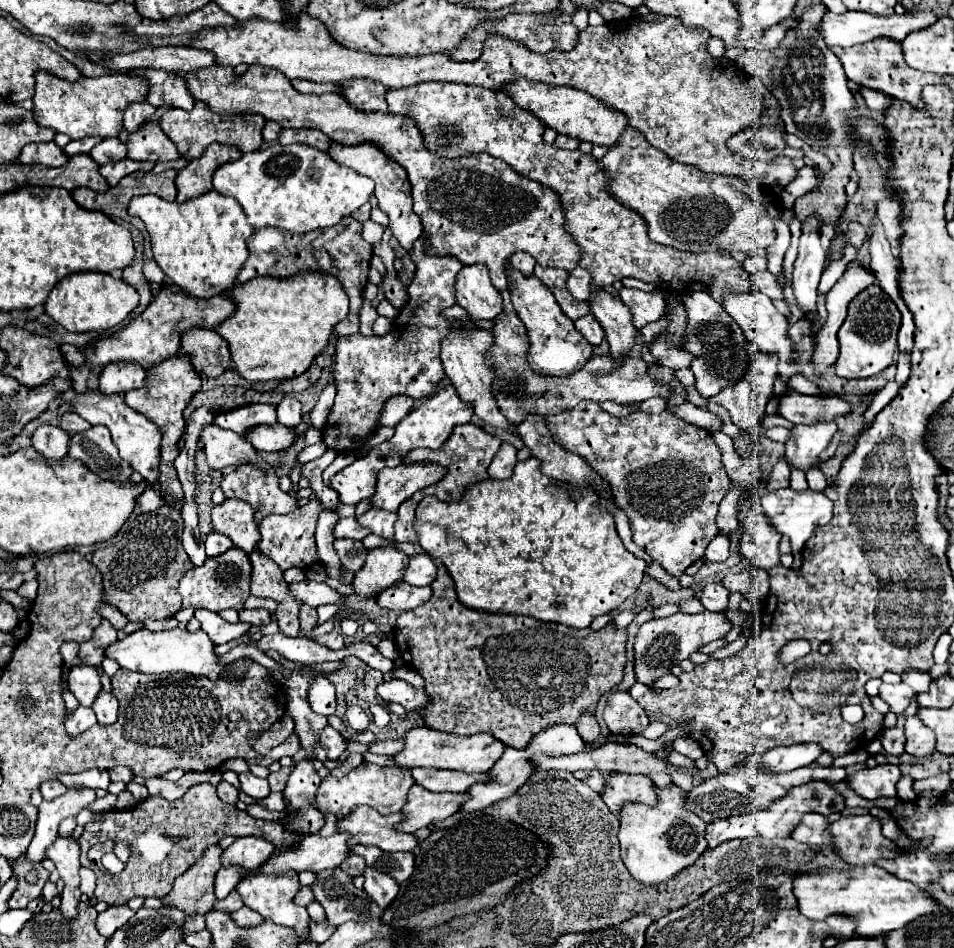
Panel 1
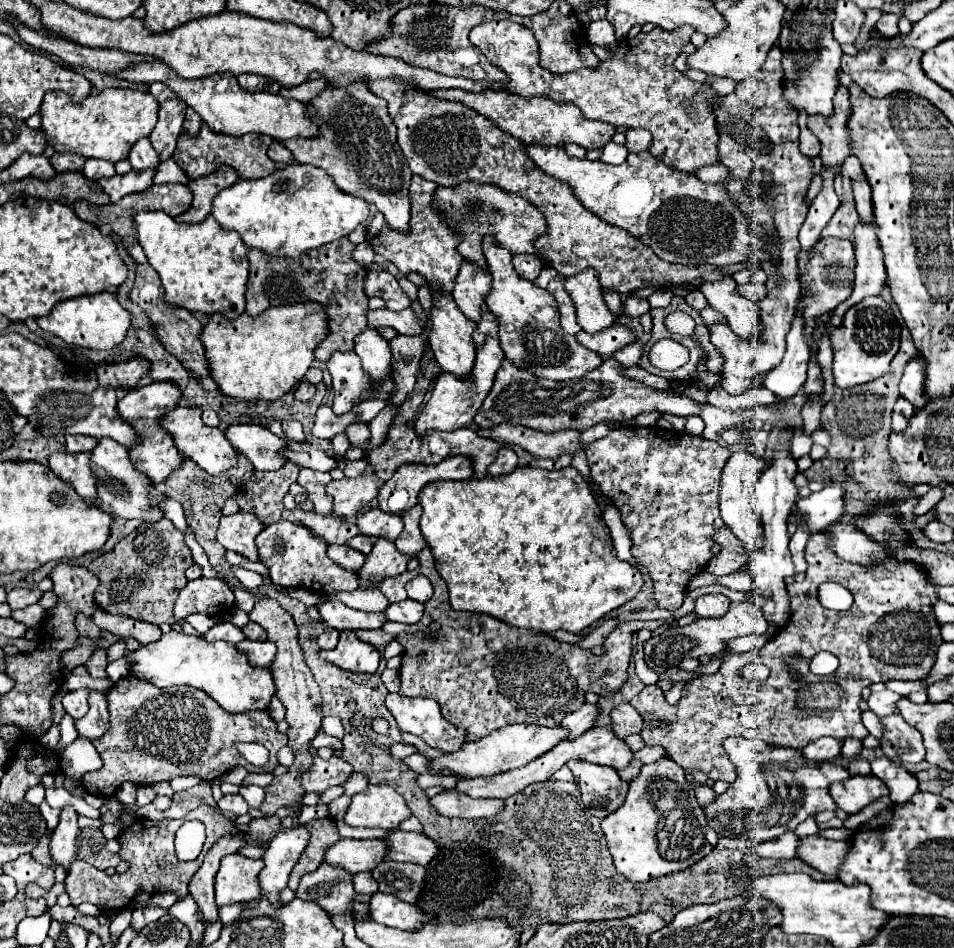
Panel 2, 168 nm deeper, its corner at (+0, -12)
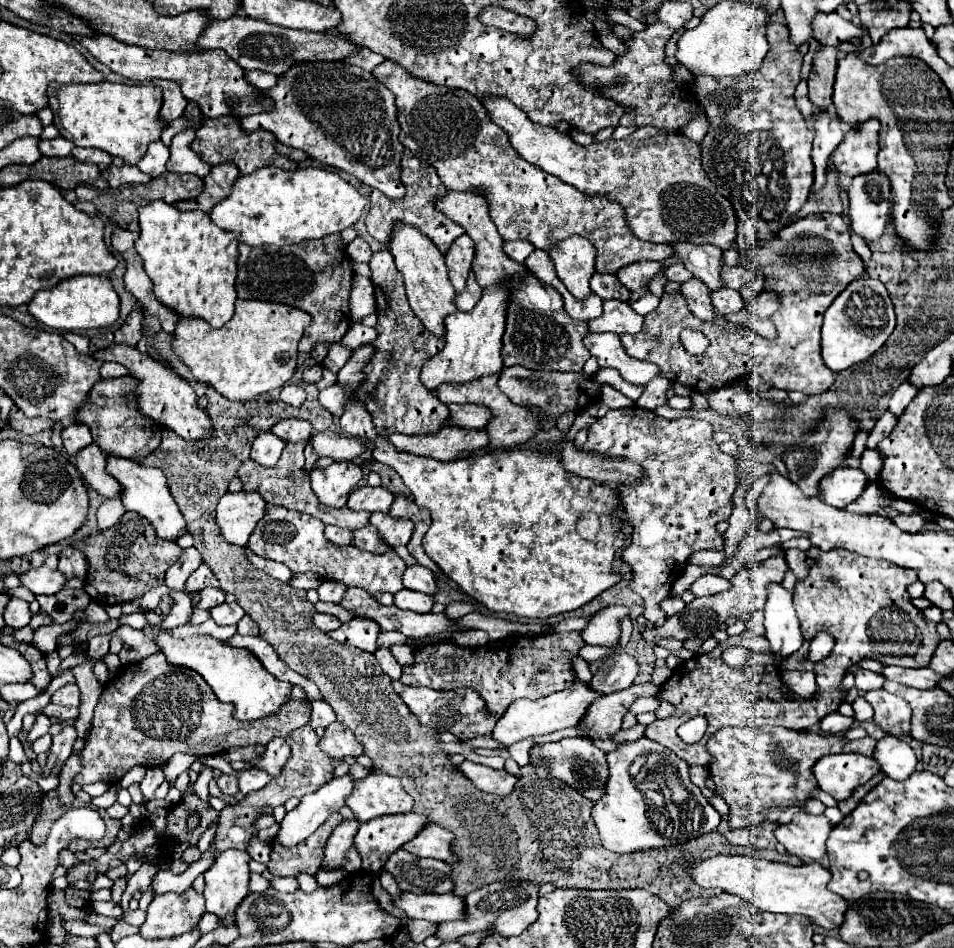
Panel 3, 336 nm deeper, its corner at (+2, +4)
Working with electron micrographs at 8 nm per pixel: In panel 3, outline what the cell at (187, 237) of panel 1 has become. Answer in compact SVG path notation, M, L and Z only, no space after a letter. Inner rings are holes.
M164 200L140 206L138 214L140 236L136 238L136 250L154 282L156 298L182 318L200 318L212 328L222 328L234 316L236 234L220 230L204 212L180 212Z

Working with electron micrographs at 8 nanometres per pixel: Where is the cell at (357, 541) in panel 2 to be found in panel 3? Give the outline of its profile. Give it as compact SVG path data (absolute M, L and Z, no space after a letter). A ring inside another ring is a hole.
M368 524L360 530L354 530L354 538L352 538L352 544L360 550L366 550L366 552L372 552L372 554L386 554L390 552L392 548L382 540L382 536L378 536L378 530Z

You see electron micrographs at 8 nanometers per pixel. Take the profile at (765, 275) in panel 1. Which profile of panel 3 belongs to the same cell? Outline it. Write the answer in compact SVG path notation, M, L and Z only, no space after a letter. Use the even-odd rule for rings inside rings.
M724 266L722 272L720 272L720 276L724 280L724 286L734 288L734 290L740 290L746 282L752 280L752 274L744 266L734 266L734 268Z

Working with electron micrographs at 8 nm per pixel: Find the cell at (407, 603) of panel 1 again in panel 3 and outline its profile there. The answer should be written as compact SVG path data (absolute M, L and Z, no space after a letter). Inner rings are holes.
M400 590L398 594L394 594L394 604L402 610L412 610L412 612L430 612L434 598L422 592L414 592L414 590Z

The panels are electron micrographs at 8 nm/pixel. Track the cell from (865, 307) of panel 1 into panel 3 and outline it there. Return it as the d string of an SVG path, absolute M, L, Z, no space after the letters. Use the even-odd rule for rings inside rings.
M860 278L848 284L846 290L834 300L834 304L824 314L820 342L824 364L832 372L840 372L868 360L892 334L894 324L896 316L884 284L874 278Z

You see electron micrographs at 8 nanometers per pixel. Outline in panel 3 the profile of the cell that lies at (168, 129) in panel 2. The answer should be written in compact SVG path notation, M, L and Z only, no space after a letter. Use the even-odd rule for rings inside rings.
M156 80L156 84L162 88L164 92L164 102L162 102L162 120L164 122L172 122L176 120L178 116L184 114L184 108L186 108L186 98L182 96L178 84L174 84L172 80Z

